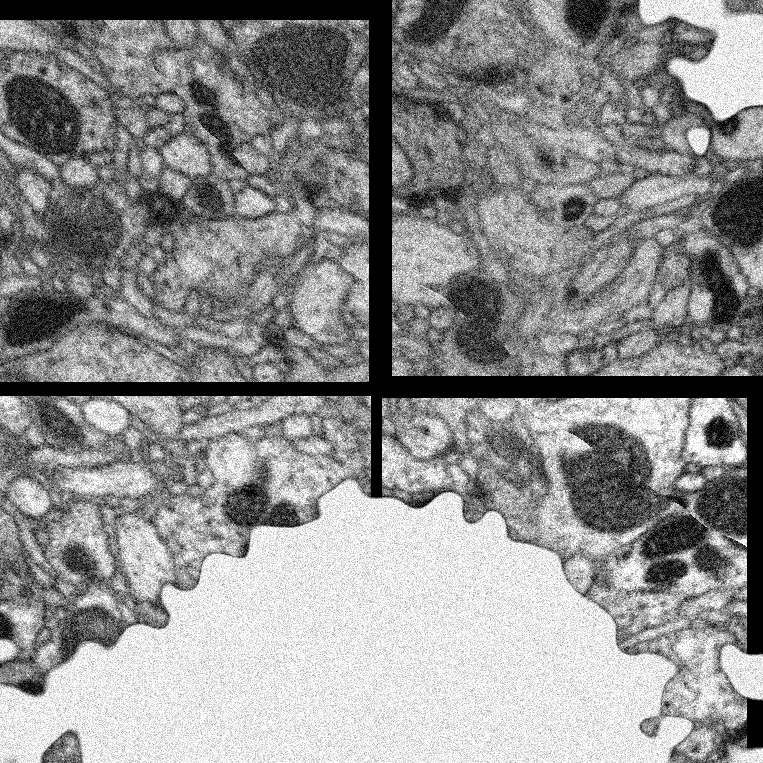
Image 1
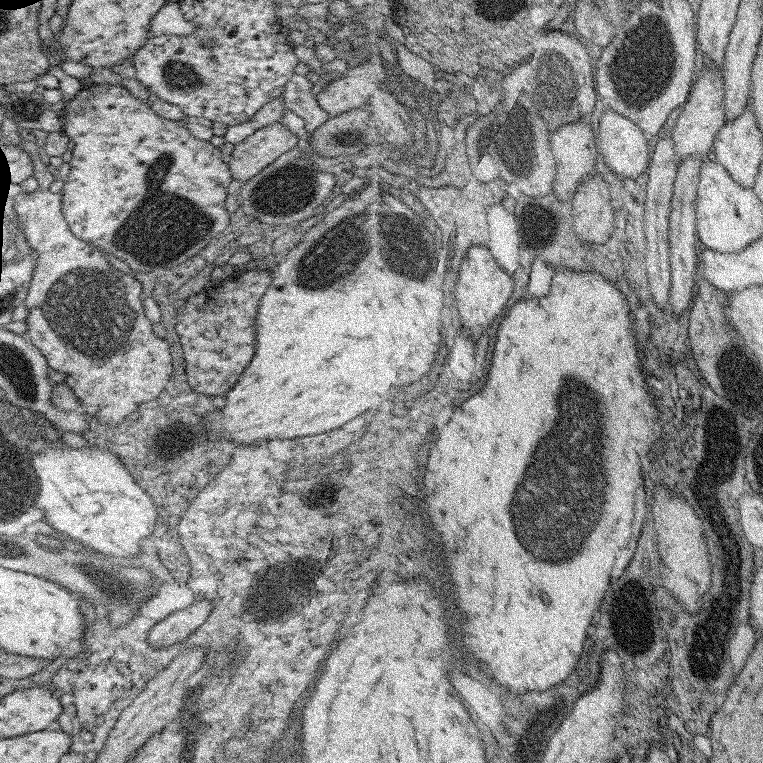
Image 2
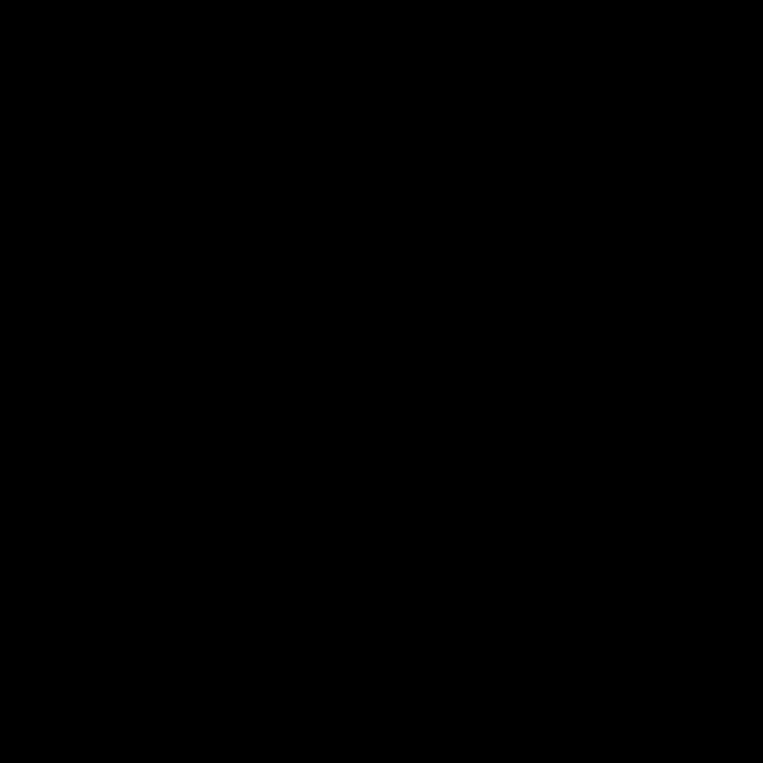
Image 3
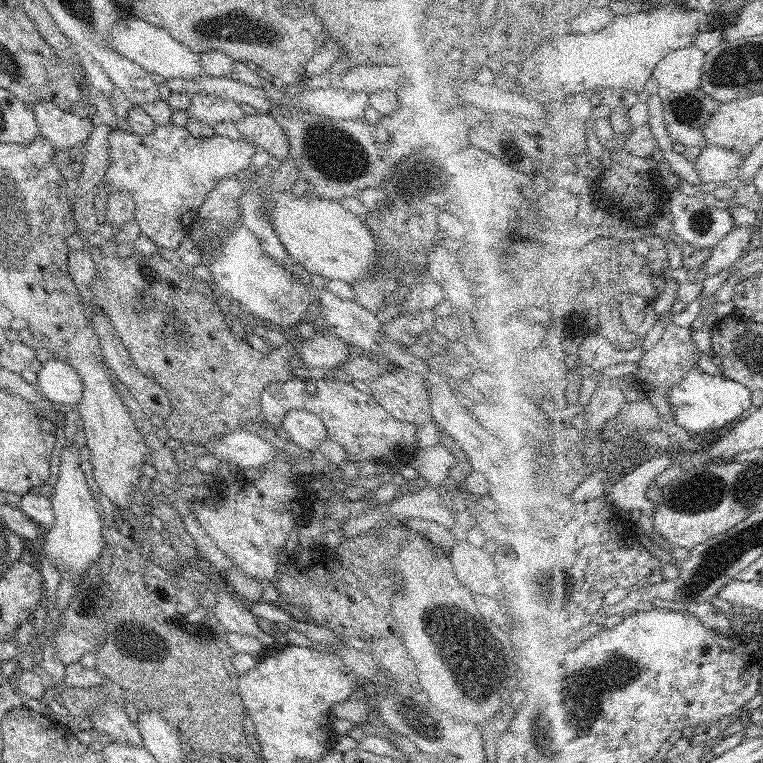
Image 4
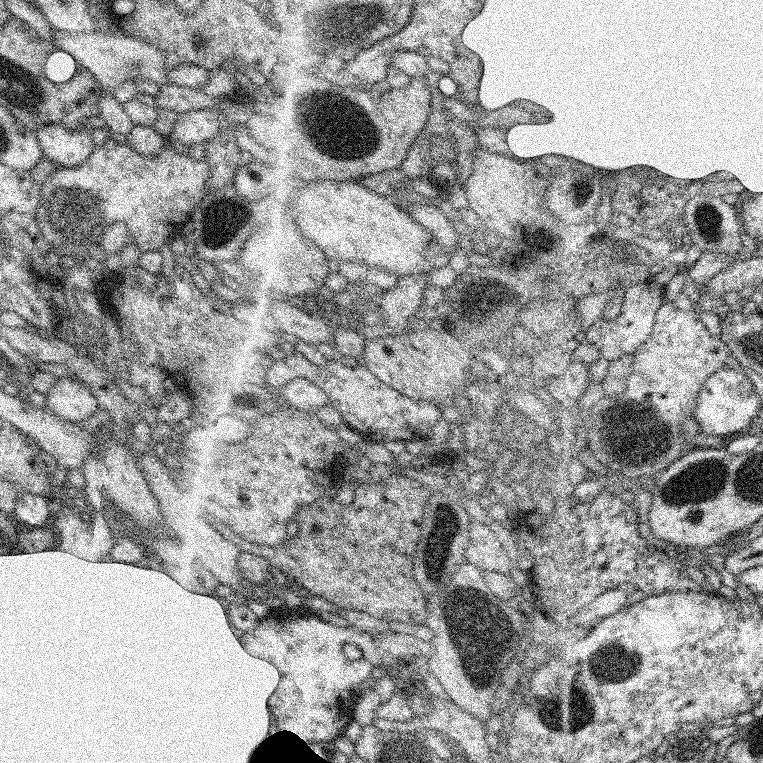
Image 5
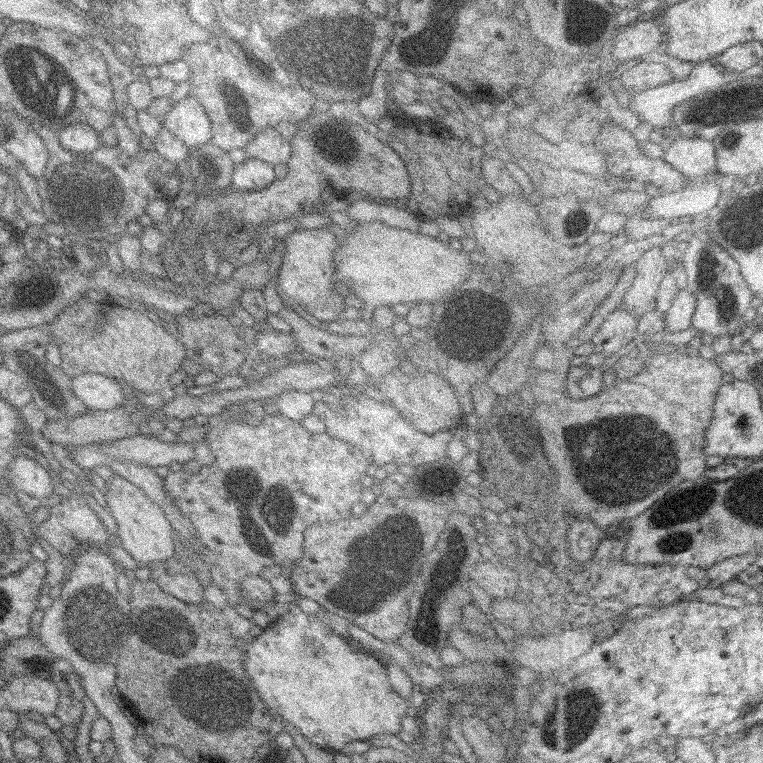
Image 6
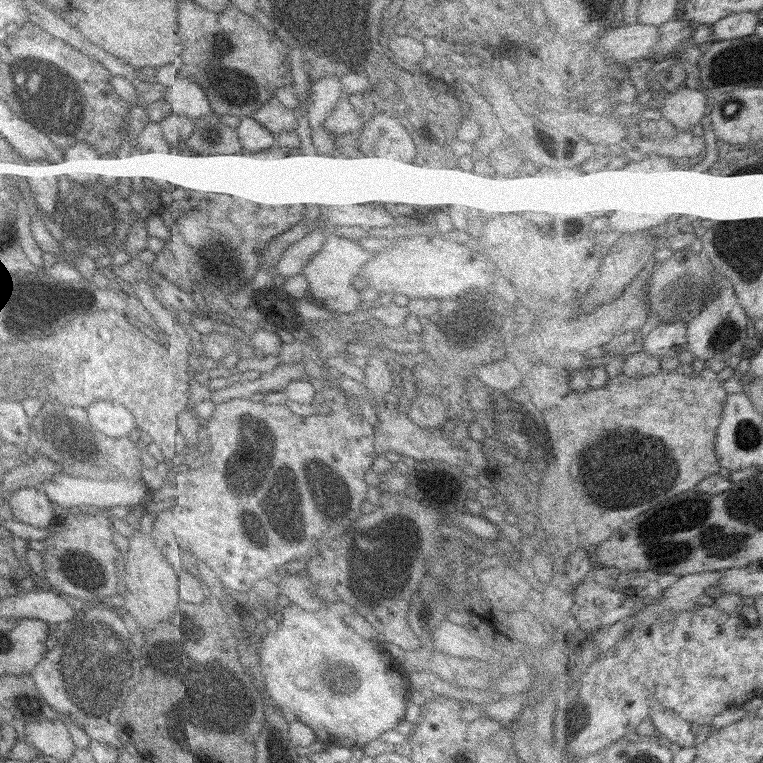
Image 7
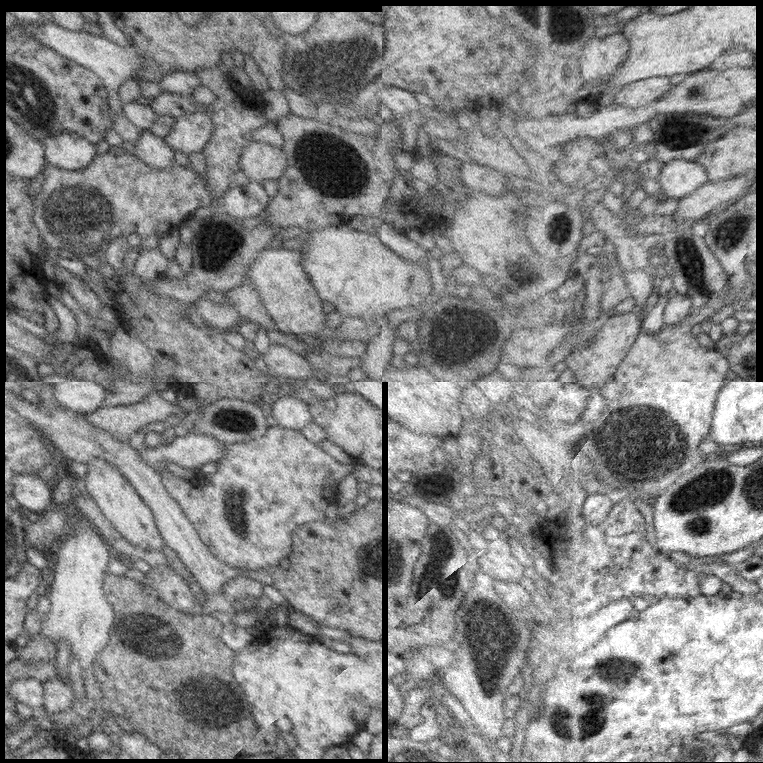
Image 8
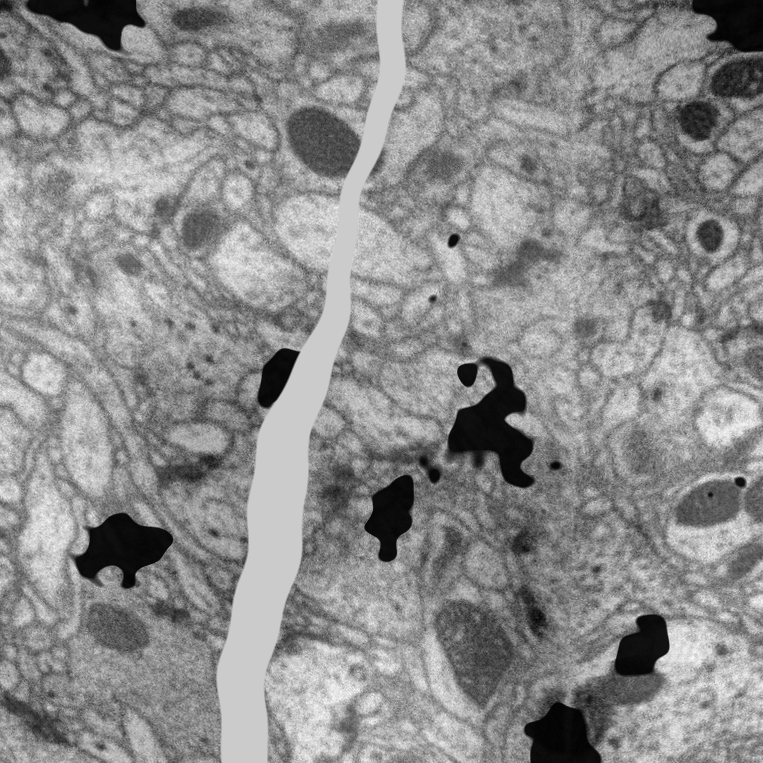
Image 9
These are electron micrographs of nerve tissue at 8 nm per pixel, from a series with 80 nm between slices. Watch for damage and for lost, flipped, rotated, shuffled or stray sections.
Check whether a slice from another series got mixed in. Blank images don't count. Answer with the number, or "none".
2

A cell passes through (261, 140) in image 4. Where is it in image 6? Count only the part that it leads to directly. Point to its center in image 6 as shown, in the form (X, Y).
(268, 147)

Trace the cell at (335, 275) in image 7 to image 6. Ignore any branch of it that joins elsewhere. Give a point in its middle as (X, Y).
(306, 279)

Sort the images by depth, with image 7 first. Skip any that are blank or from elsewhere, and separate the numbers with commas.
7, 1, 6, 8, 5, 9, 4

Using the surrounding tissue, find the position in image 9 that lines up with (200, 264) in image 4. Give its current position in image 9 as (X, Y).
(182, 252)

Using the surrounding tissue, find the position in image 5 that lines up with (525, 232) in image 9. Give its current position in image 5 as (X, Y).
(520, 212)

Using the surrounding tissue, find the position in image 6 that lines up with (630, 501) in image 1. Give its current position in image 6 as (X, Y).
(635, 475)

